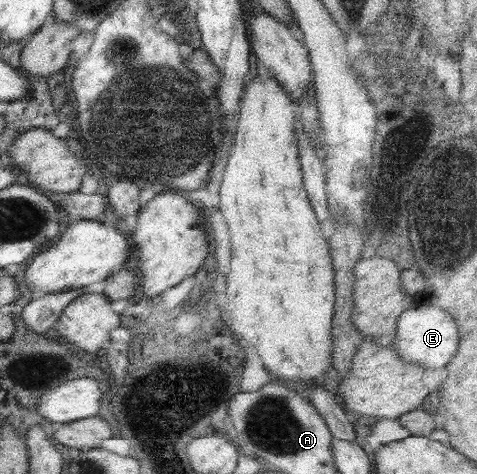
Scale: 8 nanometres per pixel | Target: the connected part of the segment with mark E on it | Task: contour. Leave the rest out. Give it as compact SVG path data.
M423 303L421 306L407 309L398 316L396 332L397 338L391 347L402 359L402 363L418 363L422 370L432 370L444 367L456 354L459 342L457 325L453 317L441 308Z

